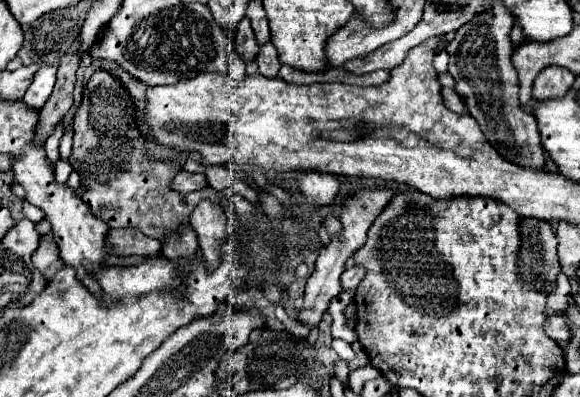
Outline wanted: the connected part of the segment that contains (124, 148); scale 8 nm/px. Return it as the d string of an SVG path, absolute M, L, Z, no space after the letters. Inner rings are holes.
M97 68L91 76L91 80L85 86L85 92L81 94L81 104L77 112L73 114L73 152L71 152L71 166L75 172L79 172L81 188L85 188L81 200L89 206L91 214L95 218L103 218L103 222L109 228L137 228L147 236L153 236L157 240L163 240L173 232L179 232L177 220L181 226L189 224L189 216L195 210L195 206L201 200L211 200L219 206L223 206L223 200L227 198L223 192L217 190L201 190L195 194L181 194L171 190L171 182L175 174L179 172L179 164L175 160L157 160L149 156L147 148L143 146L145 138L141 136L137 128L137 114L135 114L135 102L129 96L129 92L123 88L121 80L109 74L107 70Z

